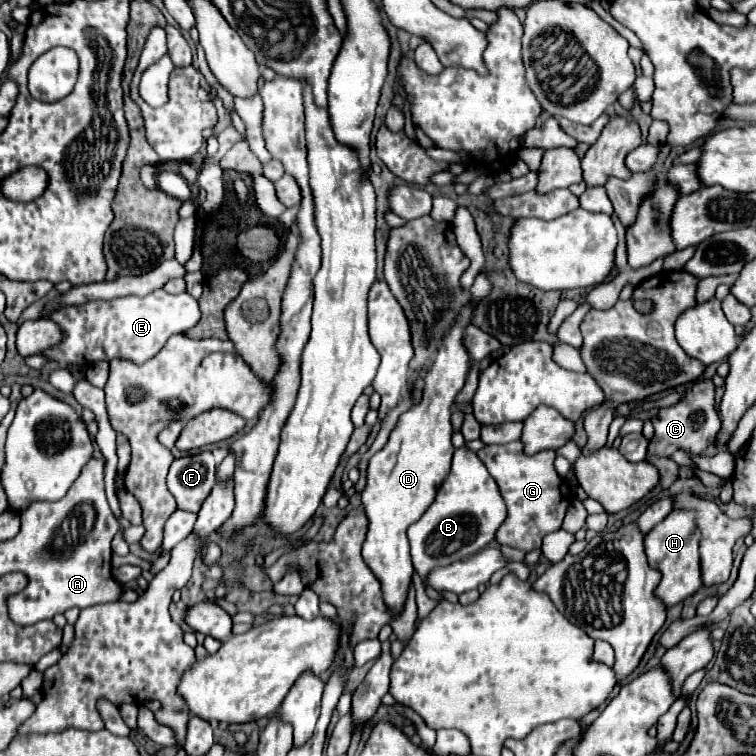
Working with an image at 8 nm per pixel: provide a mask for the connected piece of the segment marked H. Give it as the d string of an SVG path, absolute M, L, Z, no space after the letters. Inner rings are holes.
M674 509L660 525L656 525L646 537L644 537L644 551L648 557L648 565L656 571L660 571L662 579L658 587L654 589L654 595L664 603L664 607L674 607L686 597L694 595L700 587L700 559L698 559L698 543L700 535L696 533L696 525L688 511Z

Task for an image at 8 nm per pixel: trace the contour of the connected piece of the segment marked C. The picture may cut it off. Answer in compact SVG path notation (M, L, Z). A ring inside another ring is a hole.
M710 379L698 381L692 385L690 393L674 407L664 407L652 417L654 437L650 439L648 453L656 457L670 457L674 451L686 451L700 455L708 445L716 441L716 433L720 431L720 417L714 409L714 383Z

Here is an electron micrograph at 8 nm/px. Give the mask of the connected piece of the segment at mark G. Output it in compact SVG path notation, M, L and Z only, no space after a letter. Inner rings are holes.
M512 441L506 445L486 445L478 451L478 457L496 479L508 507L506 521L496 531L496 541L500 545L518 547L524 551L540 547L546 533L560 529L564 513L570 505L570 487L554 469L556 451L546 449L526 455L522 441Z

